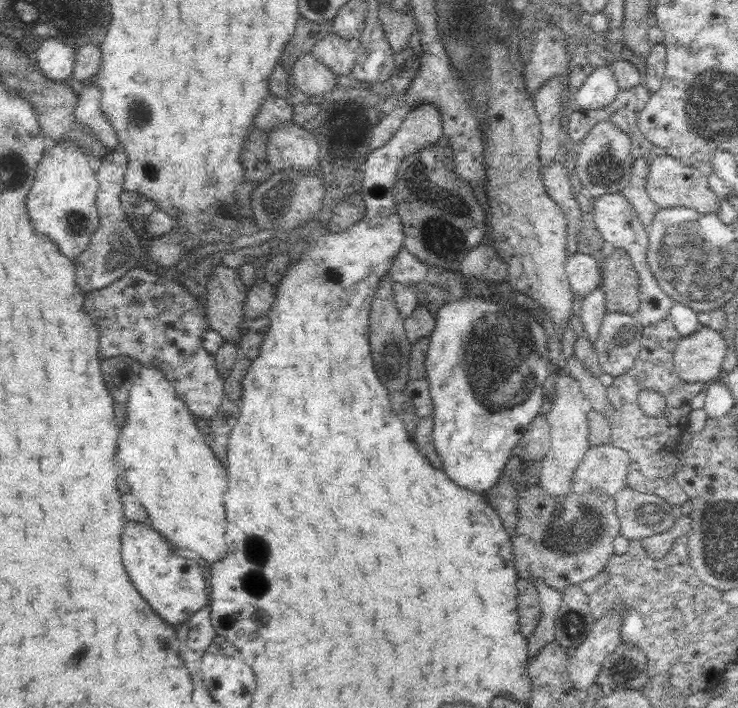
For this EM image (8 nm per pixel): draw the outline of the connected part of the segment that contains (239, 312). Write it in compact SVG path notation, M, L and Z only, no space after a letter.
M217 266L213 268L211 280L207 282L207 304L205 316L209 328L219 332L221 338L237 346L239 324L243 322L243 282L239 280L239 270Z

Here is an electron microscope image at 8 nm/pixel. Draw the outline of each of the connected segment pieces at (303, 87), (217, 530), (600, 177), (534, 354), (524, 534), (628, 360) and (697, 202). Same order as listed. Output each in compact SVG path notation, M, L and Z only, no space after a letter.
M311 52L293 62L293 72L289 76L293 90L309 96L329 96L331 92L339 92L335 78L337 76L325 64L315 60Z
M141 364L139 378L129 388L127 414L115 448L125 470L125 482L145 508L151 526L173 548L189 548L213 566L227 552L221 506L225 470L193 422L195 416L167 382L163 370Z
M601 118L577 144L575 174L583 186L583 192L591 200L597 200L603 194L619 194L631 182L633 162L635 158L631 156L631 134L621 132L613 122Z
M467 294L465 298L443 304L437 310L435 330L429 336L425 354L425 378L429 380L429 394L433 402L431 440L443 472L449 480L461 486L461 490L483 494L497 484L515 444L523 438L543 404L541 388L547 376L551 376L551 360L553 346L547 344L539 322L511 302L491 302L487 298Z
M527 486L517 498L515 514L519 520L511 536L517 578L529 584L541 578L543 584L549 584L559 592L569 586L579 586L585 580L593 580L613 556L613 542L621 532L615 510L615 498L607 498L599 492L551 498L545 494L543 486Z
M605 314L599 336L595 340L595 352L603 374L613 378L631 370L641 350L643 324L633 314Z
M711 152L707 154L705 160L701 160L699 164L693 166L685 166L679 160L675 160L669 154L663 156L651 156L649 158L649 176L647 176L647 194L649 198L663 208L671 208L671 206L683 206L689 210L695 210L699 214L709 214L709 212L719 212L719 204L721 198L715 196L715 192L709 190L707 186L707 178L713 174L711 172L711 160L713 156L719 152Z

